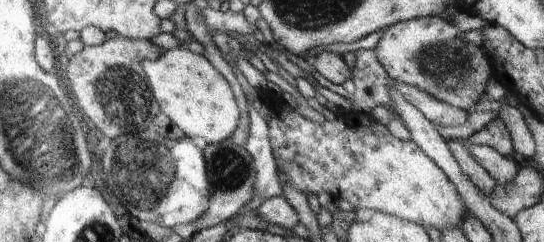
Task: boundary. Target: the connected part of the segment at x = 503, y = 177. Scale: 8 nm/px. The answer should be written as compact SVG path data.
M468 141L465 142L465 146L469 148L475 162L487 170L495 178L497 184L507 184L507 182L515 180L520 167L515 164L512 158L502 156L487 146L469 144Z

